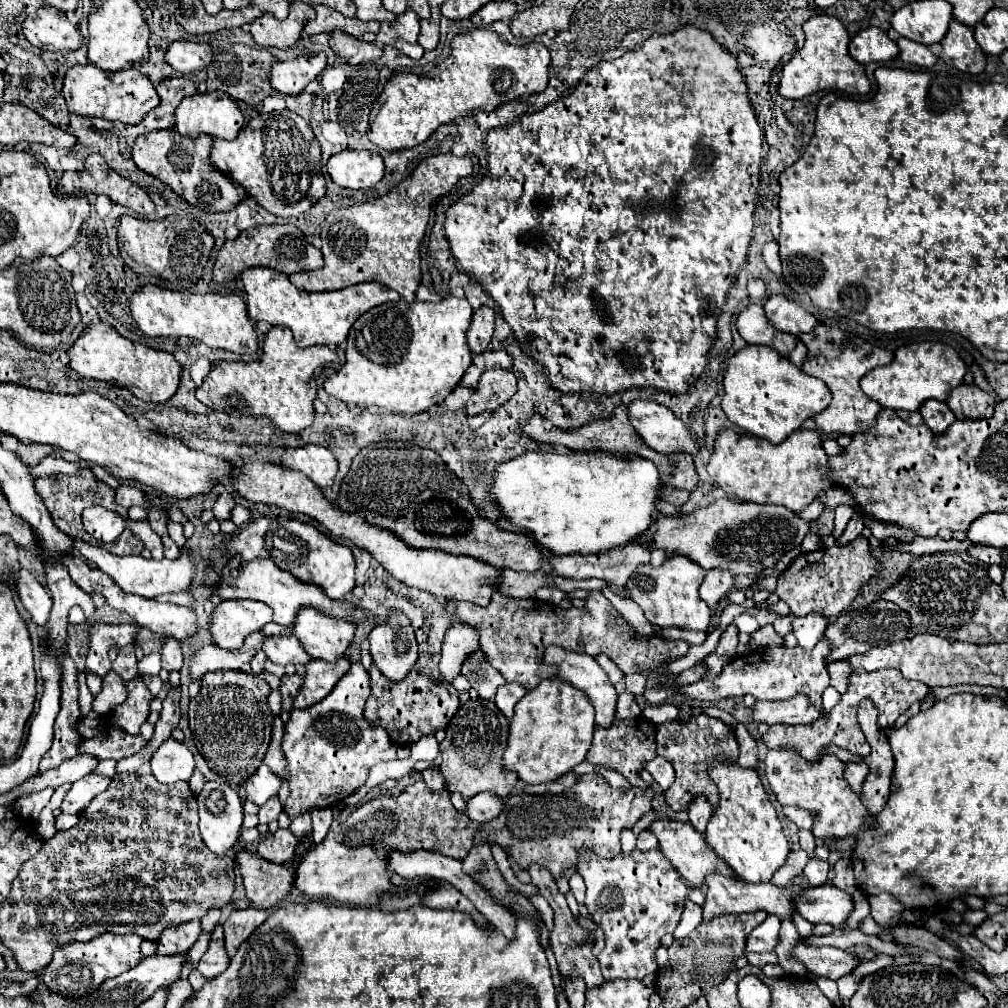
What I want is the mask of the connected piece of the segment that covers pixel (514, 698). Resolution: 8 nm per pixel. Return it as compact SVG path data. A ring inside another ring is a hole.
M504 683L502 687L498 687L494 701L496 701L498 709L506 715L506 719L512 719L512 715L514 715L514 705L516 705L524 695L526 695L526 689L524 689L522 685L518 685L518 683Z

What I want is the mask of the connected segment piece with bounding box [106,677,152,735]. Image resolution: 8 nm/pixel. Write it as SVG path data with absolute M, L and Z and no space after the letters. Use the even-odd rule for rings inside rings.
M134 677L132 681L126 683L126 693L128 693L126 701L120 703L114 711L110 711L106 715L106 721L112 727L120 727L126 733L138 735L140 725L146 721L146 717L150 713L152 695L140 677Z

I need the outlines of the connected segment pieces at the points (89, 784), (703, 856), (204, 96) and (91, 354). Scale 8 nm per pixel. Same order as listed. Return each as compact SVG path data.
M90 773L90 775L86 775L86 777L82 777L82 779L78 779L78 781L72 783L72 787L70 787L70 791L66 793L66 797L64 797L60 809L62 809L64 813L78 815L78 813L82 813L82 811L88 807L88 803L90 803L98 793L102 793L108 785L110 785L110 779L108 779L108 777L102 777L102 775Z
M656 821L654 825L650 825L650 831L658 837L658 847L660 847L662 855L676 867L676 871L680 873L680 877L690 887L704 887L706 885L706 875L710 875L710 873L720 873L720 875L738 879L734 875L734 871L730 871L730 867L726 867L726 863L722 863L718 859L718 855L714 855L714 851L710 851L704 835L698 833L698 831L694 831L694 827L690 827L690 823Z
M194 93L176 107L176 131L184 137L198 137L200 133L236 139L244 127L240 105L222 93Z
M108 323L88 325L76 343L68 349L70 367L86 379L108 381L120 387L130 389L138 399L148 403L166 403L178 389L178 379L182 365L174 359L172 353L150 349L142 343L132 343L124 339Z

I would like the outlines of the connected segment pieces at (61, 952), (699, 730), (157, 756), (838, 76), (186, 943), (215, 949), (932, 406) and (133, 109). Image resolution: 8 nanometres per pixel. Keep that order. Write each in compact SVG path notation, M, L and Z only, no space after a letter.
M98 935L98 939L90 939L90 943L66 943L66 947L58 947L54 951L52 963L44 969L42 981L56 993L70 995L70 997L82 997L98 989L98 985L108 979L116 977L140 961L140 943L144 939L138 935Z
M698 715L698 717L690 717L688 721L666 721L662 725L656 727L656 751L660 757L664 757L666 761L672 763L674 771L676 771L676 781L672 783L670 789L664 791L666 803L674 809L674 811L684 811L690 803L692 797L696 795L706 795L708 801L716 807L718 805L718 789L714 785L714 781L710 781L708 777L708 763L714 755L728 755L734 757L734 761L738 759L738 743L734 737L734 731L720 719L716 717L708 717L708 715Z
M174 737L166 739L166 743L154 751L150 763L152 773L160 783L188 781L196 767L192 751L186 747L186 743L180 743Z
M818 15L804 23L806 43L800 51L792 55L792 59L782 67L782 77L778 83L778 93L786 99L802 99L816 91L844 91L850 95L868 93L870 81L866 79L864 67L848 55L850 37L844 25L836 17Z
M188 921L176 927L168 927L166 931L162 931L160 939L156 941L158 945L158 955L178 955L178 953L186 953L198 939L200 935L200 921Z
M216 925L216 929L212 931L212 939L208 943L208 951L202 955L200 959L200 965L198 965L198 971L212 979L216 975L220 975L222 971L226 971L230 959L224 951L224 933L222 933L222 925Z
M928 399L926 403L922 403L920 415L924 419L924 425L930 427L930 431L934 431L934 435L940 435L942 431L946 431L950 427L950 423L956 421L950 407L946 403L940 403L934 399Z
M76 65L68 69L64 77L62 95L72 113L100 117L108 121L122 121L130 125L140 123L144 115L160 103L160 97L156 95L156 89L150 83L150 79L134 67L112 73L112 71L102 71L96 65Z

